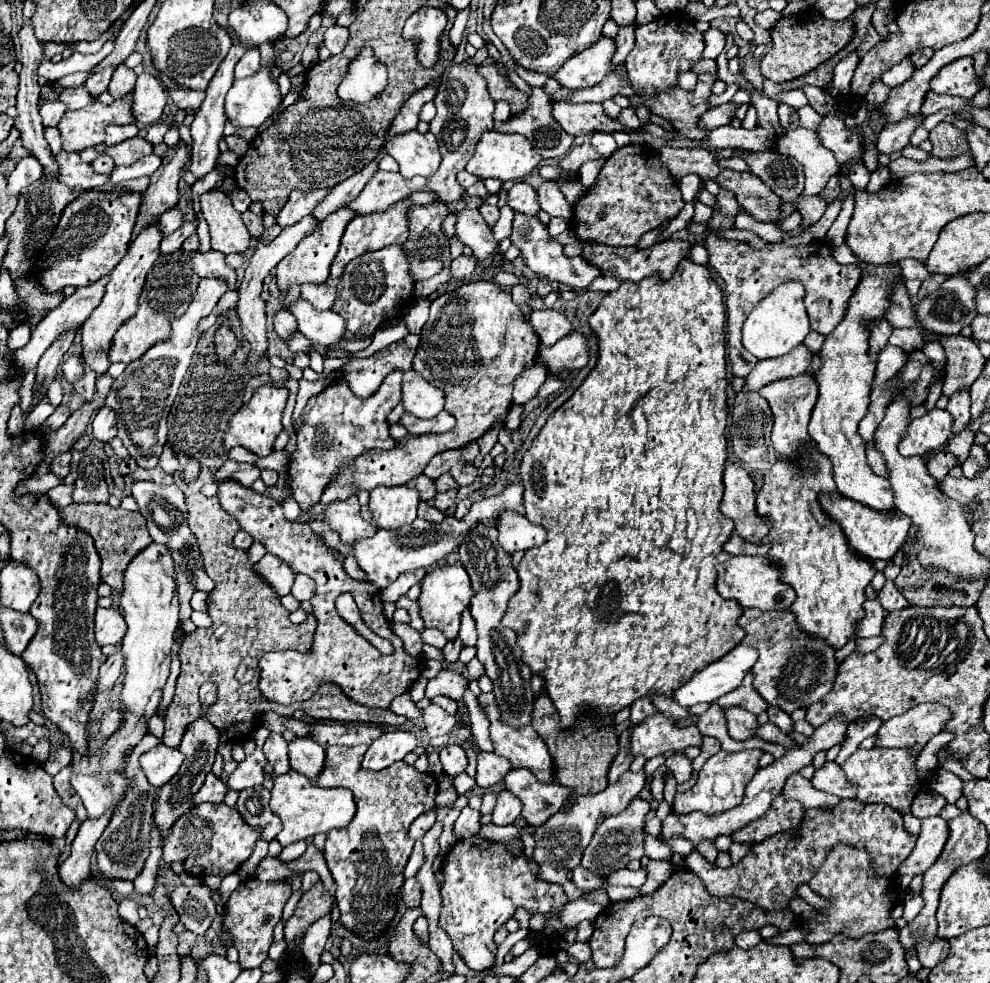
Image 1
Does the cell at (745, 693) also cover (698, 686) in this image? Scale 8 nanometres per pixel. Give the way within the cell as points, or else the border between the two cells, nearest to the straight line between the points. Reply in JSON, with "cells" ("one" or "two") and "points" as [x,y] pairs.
{"cells":"two","points":[[717,702],[719,697],[737,689],[747,676],[747,673],[750,672]]}

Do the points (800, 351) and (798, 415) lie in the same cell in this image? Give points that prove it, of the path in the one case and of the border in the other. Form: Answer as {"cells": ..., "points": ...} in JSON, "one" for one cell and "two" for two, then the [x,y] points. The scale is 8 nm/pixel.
{"cells":"two","points":[[759,392],[762,388],[766,388],[767,385],[774,384],[775,381],[780,381],[789,377],[796,377],[804,374]]}

